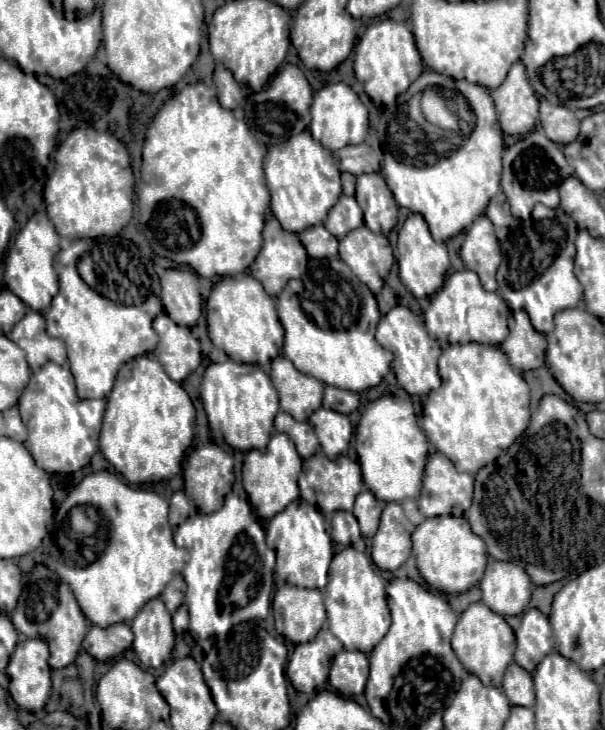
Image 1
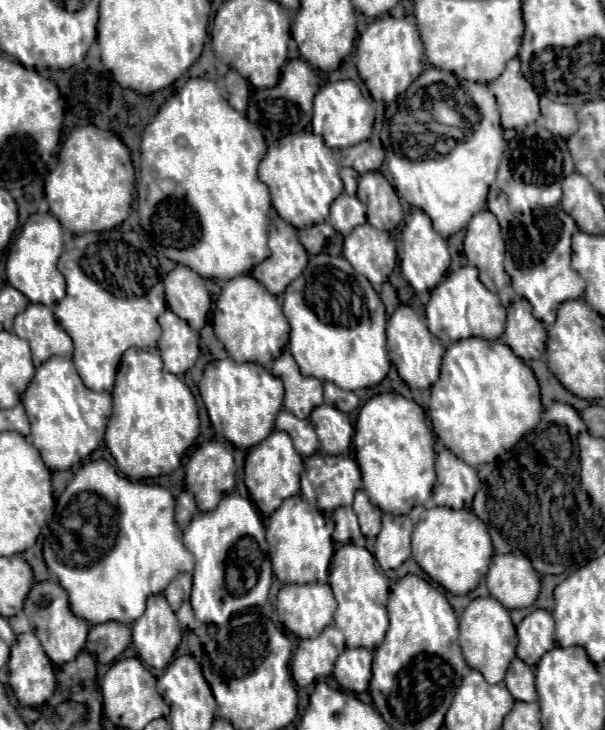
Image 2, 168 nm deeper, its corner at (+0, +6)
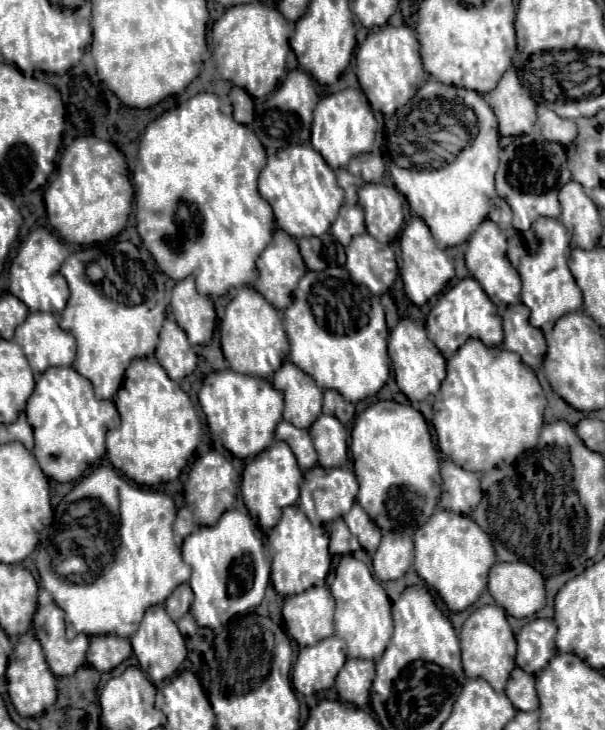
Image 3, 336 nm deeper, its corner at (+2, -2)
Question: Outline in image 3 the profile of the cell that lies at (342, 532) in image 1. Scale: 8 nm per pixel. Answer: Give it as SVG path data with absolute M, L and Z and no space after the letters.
M342 518L334 520L330 526L330 552L332 554L350 554L354 550L352 546L352 534Z

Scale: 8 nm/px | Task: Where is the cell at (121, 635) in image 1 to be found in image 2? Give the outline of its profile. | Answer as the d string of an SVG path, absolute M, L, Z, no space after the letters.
M106 622L100 626L92 626L88 632L86 650L100 662L110 664L120 656L130 644L130 626L120 622Z

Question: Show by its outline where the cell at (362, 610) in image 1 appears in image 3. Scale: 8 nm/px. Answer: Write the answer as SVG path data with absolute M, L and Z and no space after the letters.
M346 554L342 556L338 568L336 568L336 580L330 586L330 592L336 600L336 636L344 640L344 654L349 658L363 658L366 660L378 660L392 636L392 614L390 614L390 598L380 586L378 580L374 580L370 568L356 560L354 556Z

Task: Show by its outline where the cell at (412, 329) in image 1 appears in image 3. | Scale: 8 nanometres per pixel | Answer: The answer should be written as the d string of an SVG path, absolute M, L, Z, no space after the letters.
M402 318L392 328L390 338L388 338L388 356L392 360L398 388L408 396L410 402L424 400L430 394L436 394L440 390L440 384L446 376L446 360L438 352L438 348L428 340L426 330L422 326L418 326L414 320Z

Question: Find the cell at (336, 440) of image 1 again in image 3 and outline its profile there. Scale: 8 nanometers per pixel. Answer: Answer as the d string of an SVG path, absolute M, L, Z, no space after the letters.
M322 414L310 426L310 436L314 440L314 448L318 450L318 464L322 468L336 468L346 462L346 430L334 416Z

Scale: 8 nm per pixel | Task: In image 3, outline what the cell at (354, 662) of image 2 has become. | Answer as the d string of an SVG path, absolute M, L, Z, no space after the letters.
M348 660L338 672L336 690L344 702L352 702L358 708L366 706L370 700L370 682L374 680L374 662L372 660Z

